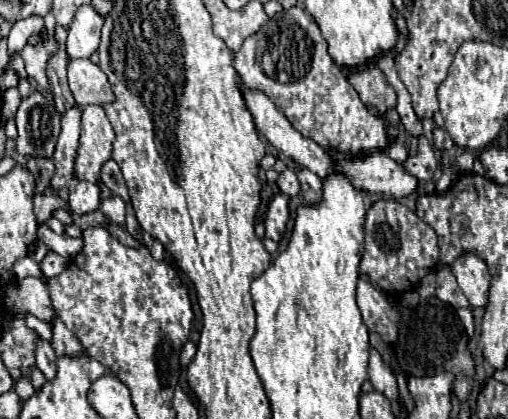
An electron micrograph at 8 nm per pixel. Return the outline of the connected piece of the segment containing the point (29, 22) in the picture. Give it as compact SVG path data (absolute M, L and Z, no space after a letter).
M29 17L29 19L23 19L23 21L17 21L11 31L9 31L9 37L7 37L7 49L9 49L9 55L15 55L19 53L25 45L27 45L27 39L35 33L41 33L43 29L43 19L41 17Z

